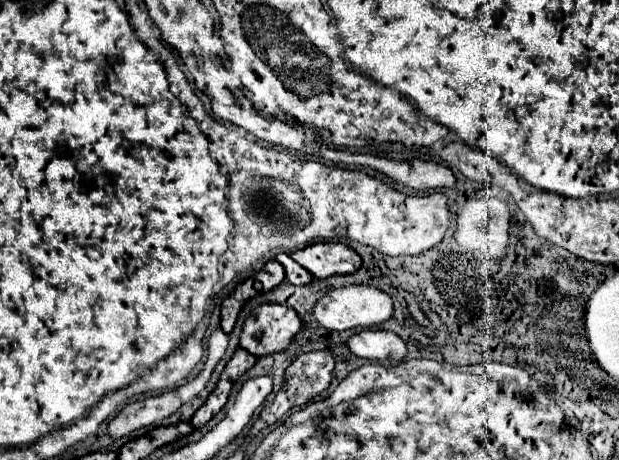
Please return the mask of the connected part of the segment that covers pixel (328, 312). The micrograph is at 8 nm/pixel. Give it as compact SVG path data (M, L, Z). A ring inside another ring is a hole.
M364 284L330 290L314 306L314 316L320 322L320 326L324 326L326 330L334 330L334 332L342 332L342 330L350 330L350 328L370 328L370 326L382 324L388 318L392 318L392 312L394 312L392 298L386 292L382 292L374 286L364 286Z

